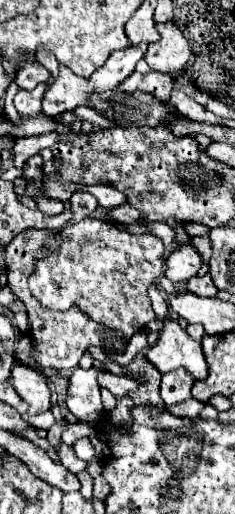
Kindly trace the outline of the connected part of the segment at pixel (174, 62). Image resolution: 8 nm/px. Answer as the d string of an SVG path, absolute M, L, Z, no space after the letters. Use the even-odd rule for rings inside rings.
M172 22L156 24L156 28L160 32L160 40L148 46L144 60L152 70L168 72L168 74L180 72L192 54L188 40L180 32L180 28Z

